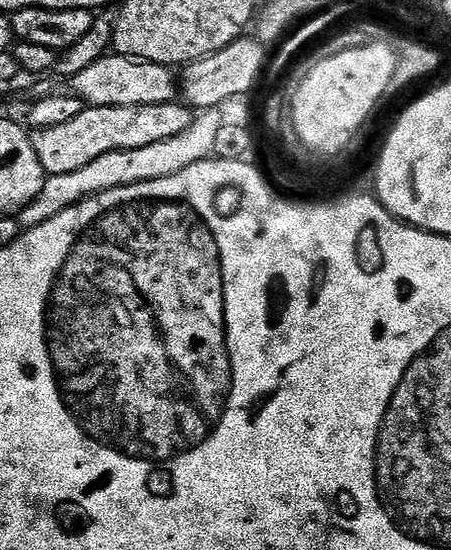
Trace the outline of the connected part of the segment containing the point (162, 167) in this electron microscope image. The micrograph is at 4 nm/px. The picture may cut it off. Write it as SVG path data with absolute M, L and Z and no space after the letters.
M218 110L203 111L199 115L202 117L199 120L198 117L193 119L190 128L184 130L184 134L178 134L176 138L168 138L164 142L152 142L152 146L140 146L136 150L116 150L112 154L100 154L96 162L80 166L80 170L72 170L72 174L47 176L46 181L42 183L40 194L36 194L36 198L32 198L32 202L28 202L17 213L16 219L19 225L23 229L35 228L48 222L48 218L56 218L56 214L100 192L168 178L172 174L188 170L188 166L196 166L196 162L211 159L214 156L216 134L224 123L222 114Z

